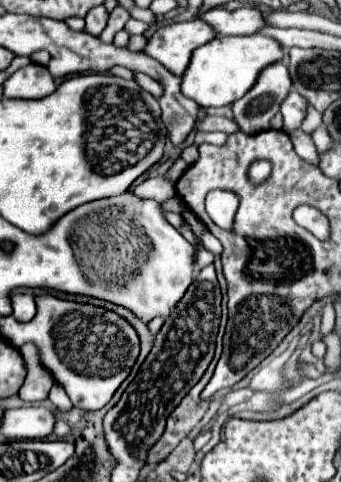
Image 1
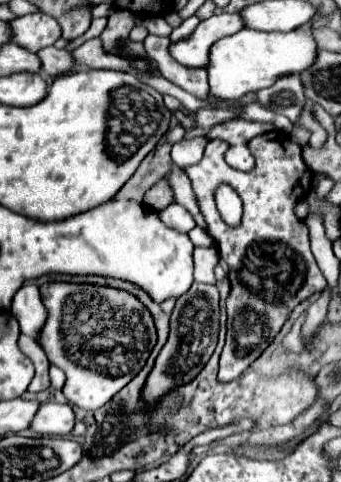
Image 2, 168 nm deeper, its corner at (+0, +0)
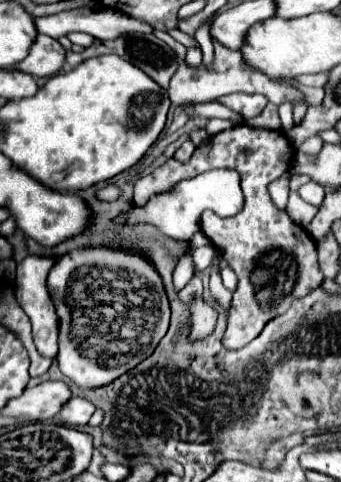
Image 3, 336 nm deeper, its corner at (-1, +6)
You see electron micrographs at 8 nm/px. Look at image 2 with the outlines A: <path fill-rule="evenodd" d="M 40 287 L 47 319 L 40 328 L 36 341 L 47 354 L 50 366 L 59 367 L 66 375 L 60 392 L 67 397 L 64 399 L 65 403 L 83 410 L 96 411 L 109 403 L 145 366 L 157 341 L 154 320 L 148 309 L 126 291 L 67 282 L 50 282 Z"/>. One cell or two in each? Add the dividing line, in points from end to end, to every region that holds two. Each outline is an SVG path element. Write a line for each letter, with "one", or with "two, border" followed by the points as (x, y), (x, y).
A: one

